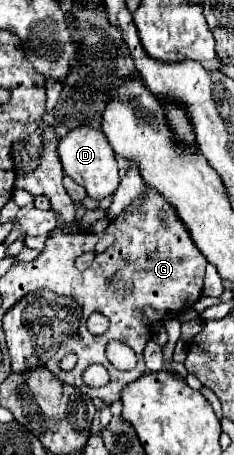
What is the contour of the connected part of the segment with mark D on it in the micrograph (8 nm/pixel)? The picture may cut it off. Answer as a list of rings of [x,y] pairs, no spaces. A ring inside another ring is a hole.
[[[75,128],[67,136],[63,136],[59,142],[59,160],[63,164],[63,172],[69,174],[79,186],[83,186],[87,196],[93,200],[103,200],[111,196],[119,186],[115,152],[111,150],[105,134],[99,130]]]

